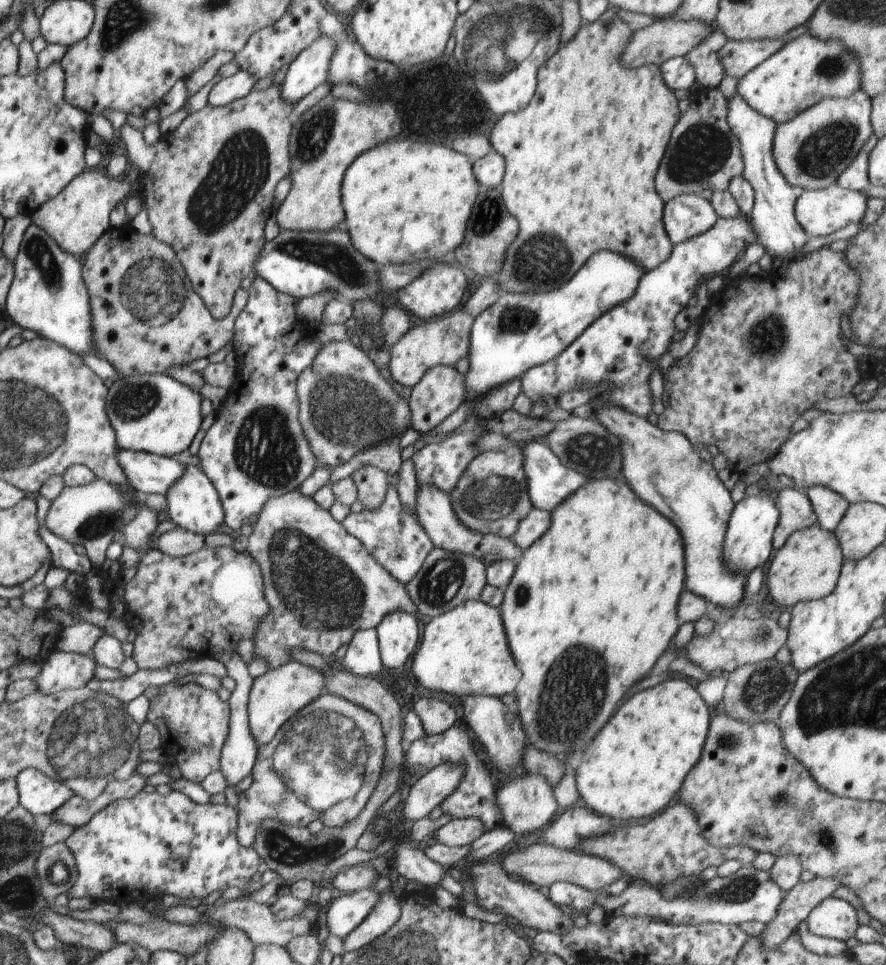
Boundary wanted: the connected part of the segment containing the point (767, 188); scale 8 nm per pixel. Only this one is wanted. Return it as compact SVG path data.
M738 92L728 98L726 122L740 142L740 154L744 161L743 177L750 182L755 192L754 208L749 218L758 238L757 243L761 243L768 254L781 258L784 263L800 260L805 256L804 246L809 235L795 216L794 205L799 197L799 190L786 182L773 157L773 138L777 125L771 118L750 107Z

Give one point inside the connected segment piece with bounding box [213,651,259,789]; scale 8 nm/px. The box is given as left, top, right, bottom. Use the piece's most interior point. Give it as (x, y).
(237, 758)

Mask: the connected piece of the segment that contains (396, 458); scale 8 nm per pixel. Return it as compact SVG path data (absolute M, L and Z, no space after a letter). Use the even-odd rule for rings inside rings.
M400 434L400 436L396 436L396 438L392 438L392 440L386 440L386 442L382 442L382 444L368 446L366 450L360 450L360 452L354 454L346 464L331 470L328 485L332 486L339 480L350 477L354 470L358 470L358 468L362 468L362 466L379 468L386 472L391 479L396 472L399 472L400 464L402 464L401 449L398 447L402 436L403 434Z

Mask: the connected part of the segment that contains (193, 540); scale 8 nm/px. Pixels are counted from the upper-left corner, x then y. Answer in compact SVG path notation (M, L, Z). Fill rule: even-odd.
M177 527L160 536L157 548L168 556L180 558L204 548L204 540L202 535Z

